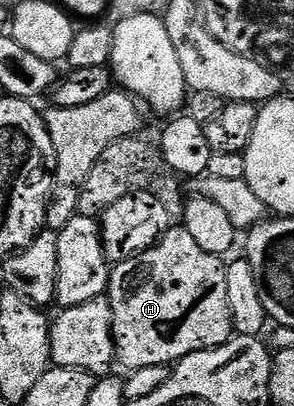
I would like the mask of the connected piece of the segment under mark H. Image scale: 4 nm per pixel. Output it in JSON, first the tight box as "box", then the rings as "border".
{"box":[106,224,234,372],"border":[[[182,224],[173,225],[166,233],[162,234],[154,245],[148,250],[143,250],[141,254],[135,254],[133,258],[127,258],[124,262],[115,263],[111,267],[108,276],[108,293],[106,295],[108,303],[110,304],[110,312],[112,313],[112,335],[114,336],[114,344],[116,345],[116,361],[122,367],[125,366],[125,371],[131,372],[138,368],[150,368],[151,366],[167,366],[171,367],[173,364],[180,361],[180,359],[190,356],[199,350],[213,350],[216,346],[221,346],[222,343],[227,342],[229,338],[233,337],[234,331],[232,329],[232,317],[230,316],[230,299],[226,297],[226,272],[228,271],[225,259],[219,254],[211,254],[210,252],[202,252],[202,248],[198,248],[198,243],[194,241],[194,236],[190,236],[190,232],[186,232],[186,228]]]}

